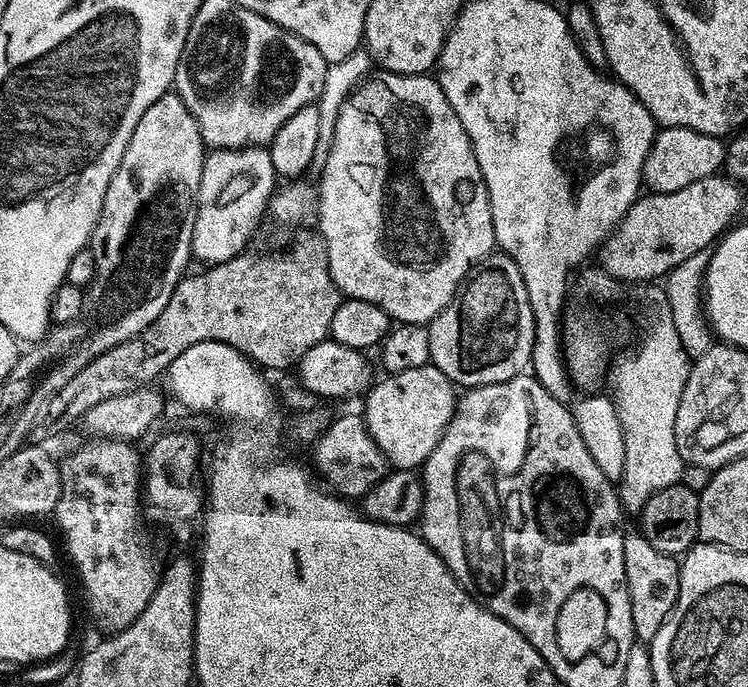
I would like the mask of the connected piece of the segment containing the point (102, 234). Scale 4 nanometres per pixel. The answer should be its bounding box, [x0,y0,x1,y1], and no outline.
[86,90,206,343]

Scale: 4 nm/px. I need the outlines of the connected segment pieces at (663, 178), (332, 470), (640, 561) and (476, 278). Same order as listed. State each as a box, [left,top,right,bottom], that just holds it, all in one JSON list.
[[643,127,726,192],[314,414,390,502],[622,530,680,642],[427,250,534,389]]

